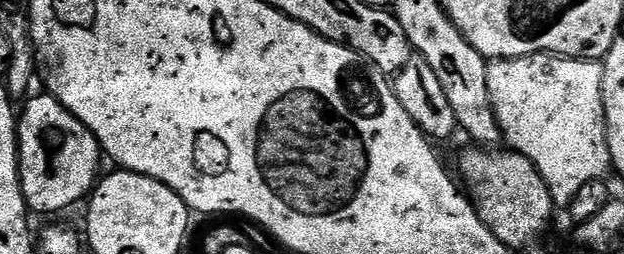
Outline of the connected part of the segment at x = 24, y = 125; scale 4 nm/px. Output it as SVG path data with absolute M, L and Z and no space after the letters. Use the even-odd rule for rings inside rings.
M40 92L36 98L28 97L22 106L17 118L19 183L28 211L55 214L58 210L77 205L79 201L82 203L95 189L101 174L99 141L51 94Z

